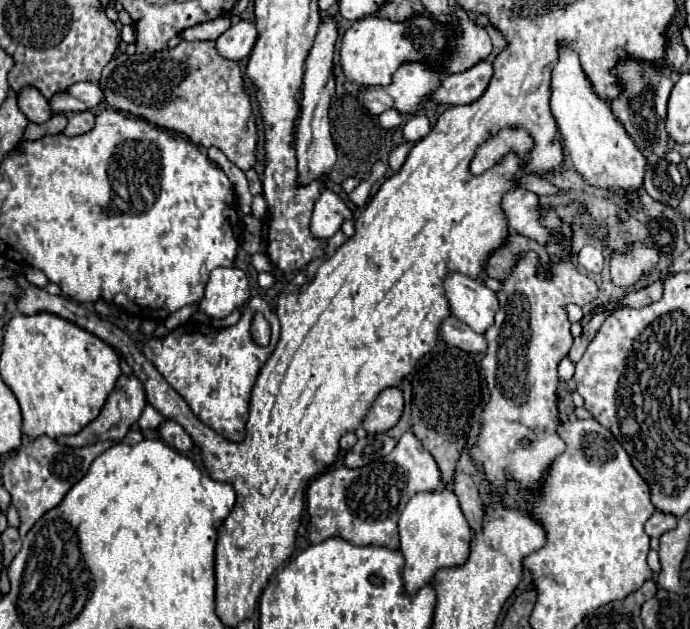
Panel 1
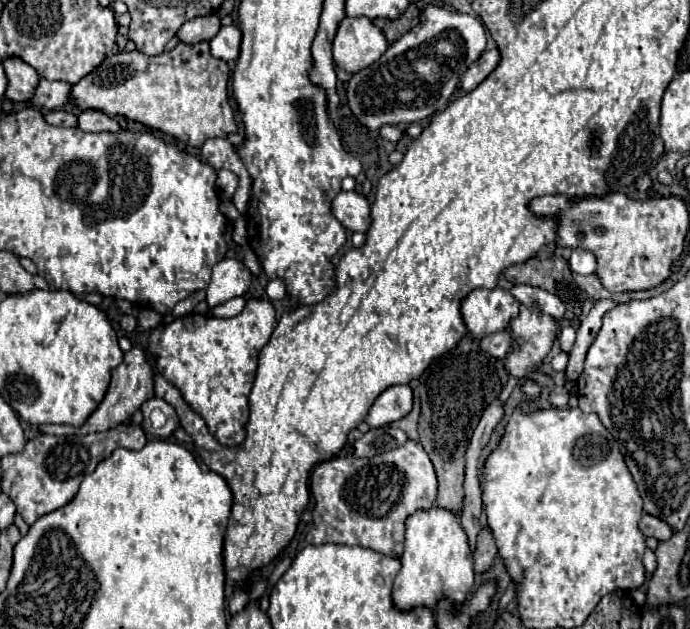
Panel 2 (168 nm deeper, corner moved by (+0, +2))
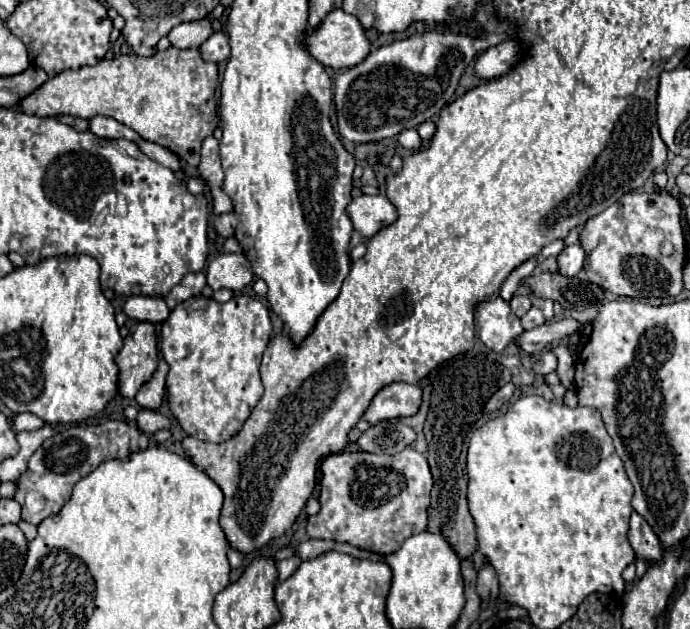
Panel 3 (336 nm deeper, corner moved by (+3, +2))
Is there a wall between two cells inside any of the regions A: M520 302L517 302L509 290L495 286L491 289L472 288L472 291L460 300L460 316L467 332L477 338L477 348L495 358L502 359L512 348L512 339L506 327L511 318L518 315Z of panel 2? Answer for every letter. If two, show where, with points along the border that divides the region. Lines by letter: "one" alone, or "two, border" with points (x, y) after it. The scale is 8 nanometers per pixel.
A: two, border (505, 330), (496, 330), (477, 338)

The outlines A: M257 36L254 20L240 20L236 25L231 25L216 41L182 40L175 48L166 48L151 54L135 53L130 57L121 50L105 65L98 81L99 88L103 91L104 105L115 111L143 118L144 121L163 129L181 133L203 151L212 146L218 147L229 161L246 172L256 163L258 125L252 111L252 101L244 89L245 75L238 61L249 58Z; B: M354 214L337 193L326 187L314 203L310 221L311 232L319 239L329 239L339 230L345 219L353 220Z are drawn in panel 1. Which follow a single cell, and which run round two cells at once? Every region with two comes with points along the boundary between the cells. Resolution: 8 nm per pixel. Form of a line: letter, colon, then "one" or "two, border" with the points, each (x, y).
A: two, border (215, 41), (214, 47), (222, 56), (237, 62)
B: one

